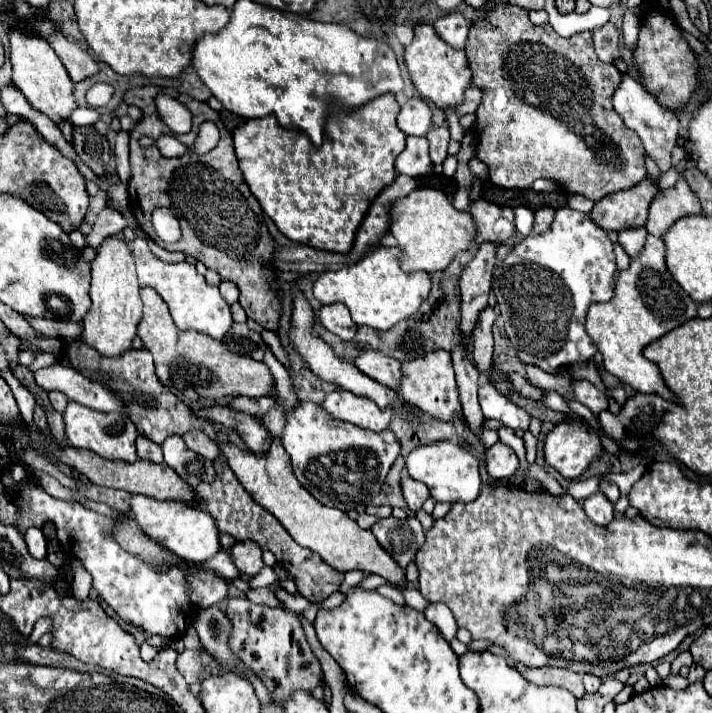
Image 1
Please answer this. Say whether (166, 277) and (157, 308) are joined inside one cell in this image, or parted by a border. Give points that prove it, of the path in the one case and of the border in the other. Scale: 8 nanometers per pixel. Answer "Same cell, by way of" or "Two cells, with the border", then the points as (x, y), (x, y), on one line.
Two cells, with the border (142, 288), (150, 287), (159, 293), (163, 301), (167, 303), (171, 317), (179, 329), (183, 331), (198, 331), (221, 342)

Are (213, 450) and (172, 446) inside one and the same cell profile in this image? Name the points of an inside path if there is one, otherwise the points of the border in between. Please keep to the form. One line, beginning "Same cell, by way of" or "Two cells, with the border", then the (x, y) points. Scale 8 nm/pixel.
Two cells, with the border (182, 436), (185, 445), (191, 451), (213, 462)

